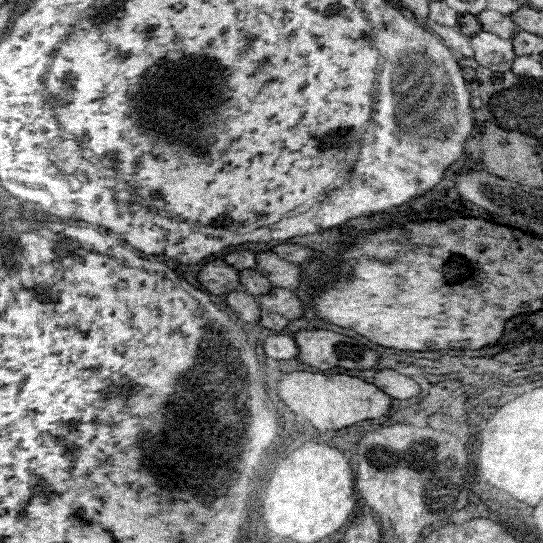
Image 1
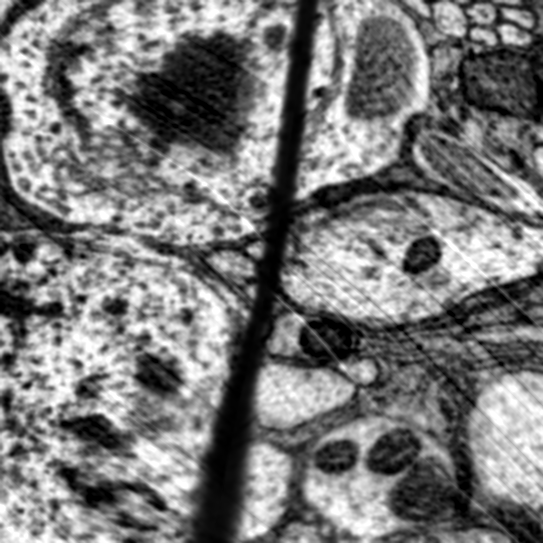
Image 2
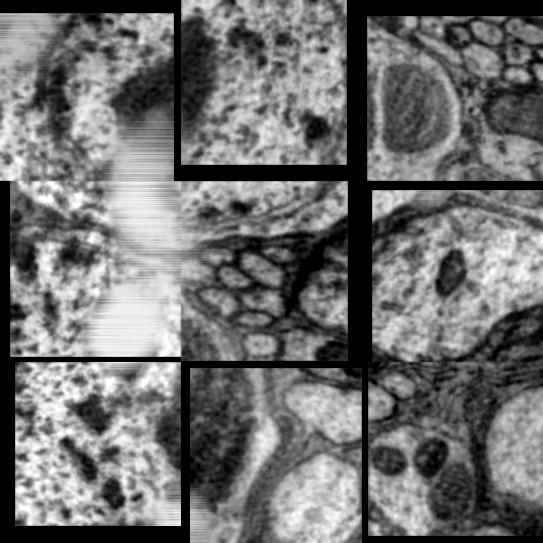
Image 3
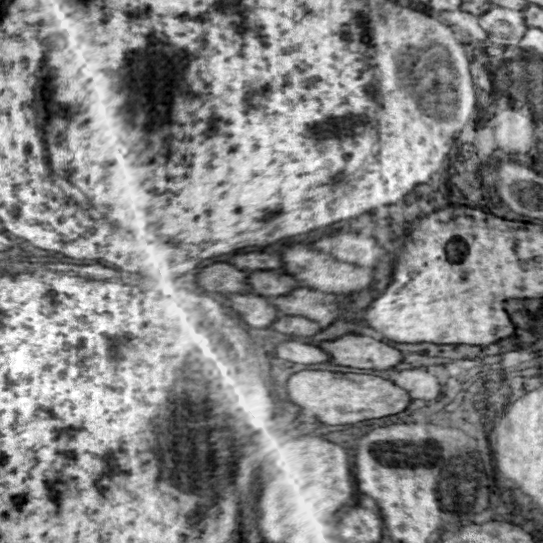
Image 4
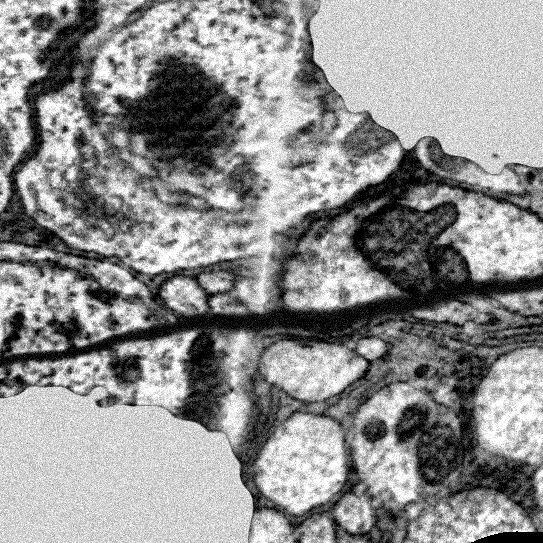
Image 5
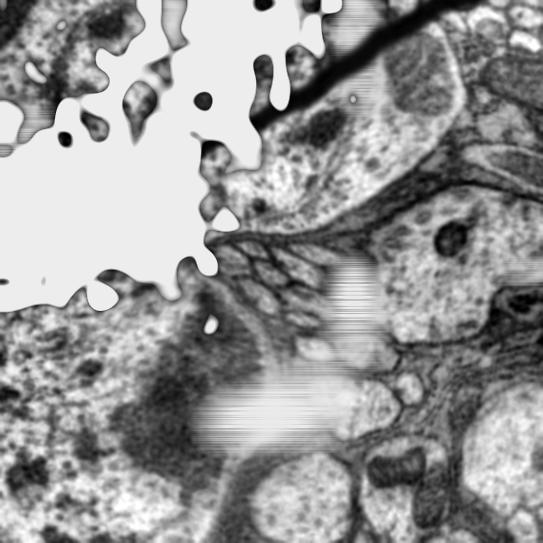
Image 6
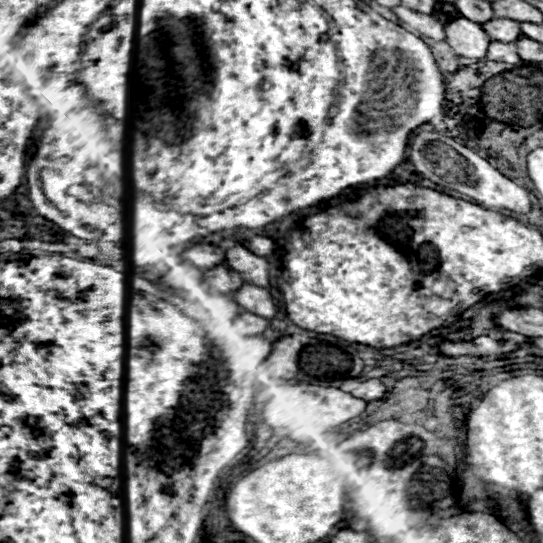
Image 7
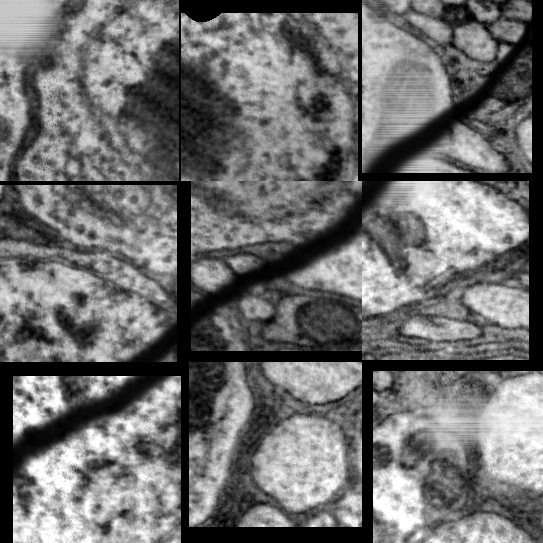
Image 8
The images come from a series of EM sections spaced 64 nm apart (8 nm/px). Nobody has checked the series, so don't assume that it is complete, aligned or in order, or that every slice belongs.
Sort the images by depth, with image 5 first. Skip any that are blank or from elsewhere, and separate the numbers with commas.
5, 8, 7, 2, 3, 1, 6, 4

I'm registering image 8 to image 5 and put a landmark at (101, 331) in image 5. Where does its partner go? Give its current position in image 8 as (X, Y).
(112, 331)

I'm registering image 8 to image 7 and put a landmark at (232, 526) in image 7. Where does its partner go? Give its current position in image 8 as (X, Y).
(258, 491)

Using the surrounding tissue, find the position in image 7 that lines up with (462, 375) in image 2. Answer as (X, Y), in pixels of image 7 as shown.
(472, 384)

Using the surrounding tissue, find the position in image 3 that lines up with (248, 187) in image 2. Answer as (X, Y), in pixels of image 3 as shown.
(202, 193)

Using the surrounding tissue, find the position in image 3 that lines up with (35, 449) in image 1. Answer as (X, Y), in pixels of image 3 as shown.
(67, 426)

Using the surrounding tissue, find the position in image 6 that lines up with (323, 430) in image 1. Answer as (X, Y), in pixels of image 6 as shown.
(336, 438)

